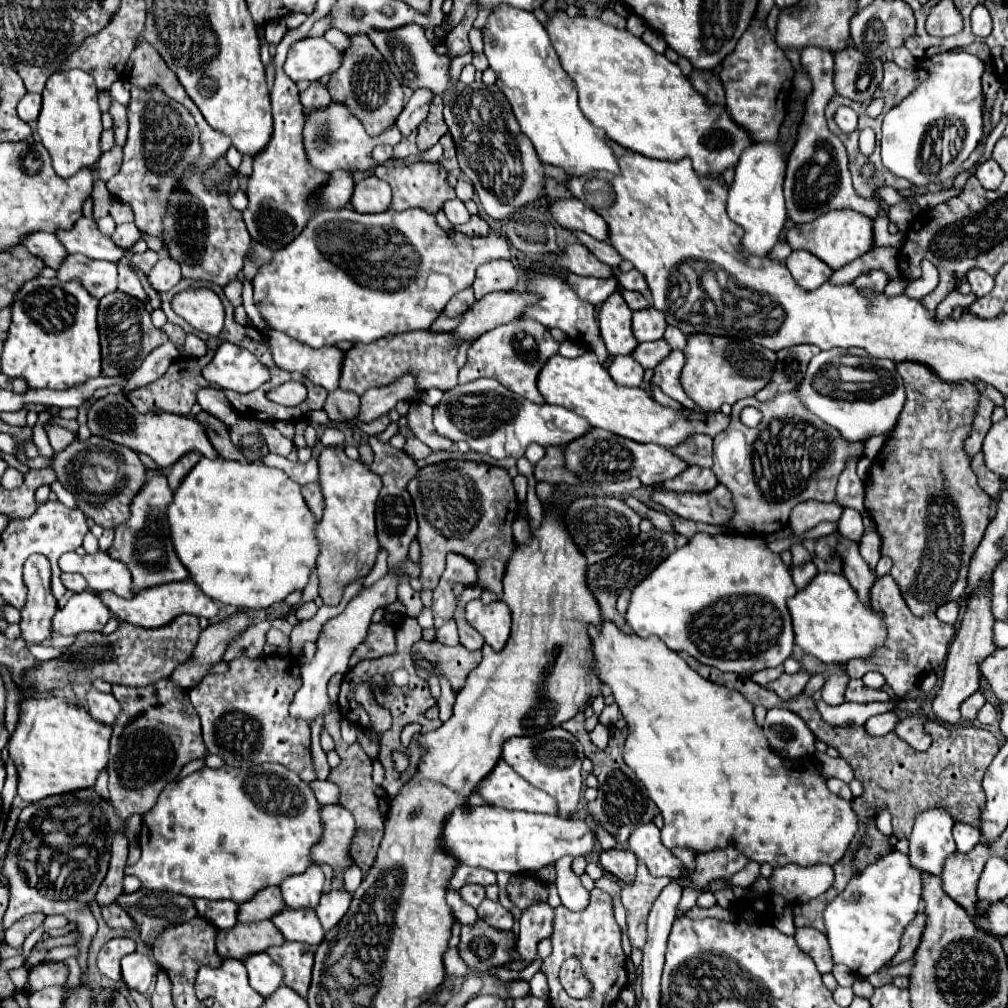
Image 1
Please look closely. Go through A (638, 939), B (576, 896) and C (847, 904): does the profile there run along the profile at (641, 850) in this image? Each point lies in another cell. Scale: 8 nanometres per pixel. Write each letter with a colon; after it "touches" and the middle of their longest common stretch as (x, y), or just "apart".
A: touches (650, 872)
B: apart
C: apart

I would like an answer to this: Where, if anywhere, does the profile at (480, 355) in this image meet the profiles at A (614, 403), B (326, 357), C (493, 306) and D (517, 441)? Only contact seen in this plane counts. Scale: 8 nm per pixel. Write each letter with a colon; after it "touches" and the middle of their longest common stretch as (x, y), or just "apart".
A: touches (538, 374)
B: apart
C: touches (495, 327)
D: touches (504, 387)

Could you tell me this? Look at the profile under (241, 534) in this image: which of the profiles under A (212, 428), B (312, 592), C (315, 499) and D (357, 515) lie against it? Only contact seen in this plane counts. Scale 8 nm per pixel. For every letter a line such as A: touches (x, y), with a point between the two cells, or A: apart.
A: touches (232, 459)
B: touches (308, 578)
C: touches (307, 505)
D: touches (318, 544)

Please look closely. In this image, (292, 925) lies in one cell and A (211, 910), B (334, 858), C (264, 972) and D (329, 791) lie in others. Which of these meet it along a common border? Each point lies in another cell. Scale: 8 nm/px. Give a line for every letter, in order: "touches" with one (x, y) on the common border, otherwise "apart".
A: apart
B: apart
C: apart
D: apart

